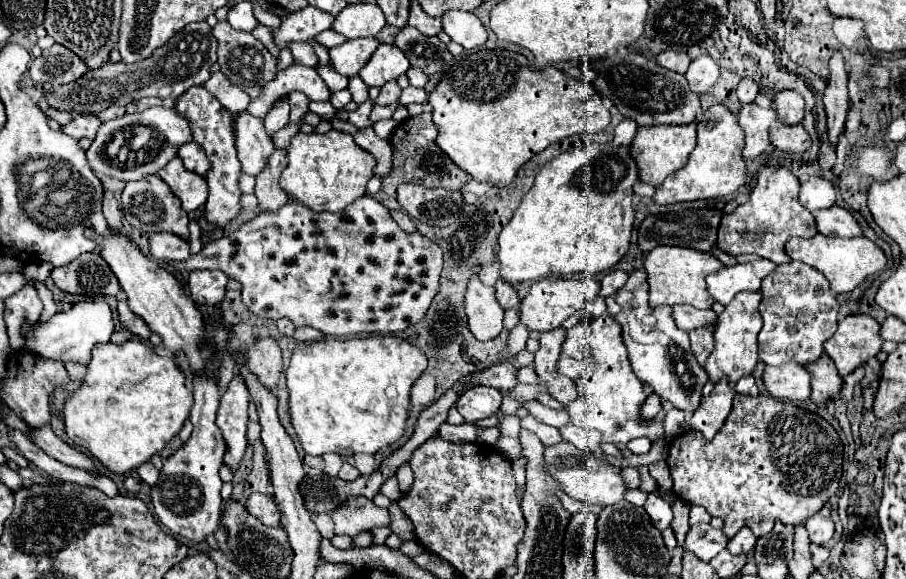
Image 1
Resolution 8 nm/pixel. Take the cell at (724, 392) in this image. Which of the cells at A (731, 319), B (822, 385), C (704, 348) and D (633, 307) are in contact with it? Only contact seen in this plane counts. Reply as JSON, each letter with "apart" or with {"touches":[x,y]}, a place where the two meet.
{"A":{"touches":[726,382]},"B":"apart","C":"apart","D":{"touches":[695,408]}}

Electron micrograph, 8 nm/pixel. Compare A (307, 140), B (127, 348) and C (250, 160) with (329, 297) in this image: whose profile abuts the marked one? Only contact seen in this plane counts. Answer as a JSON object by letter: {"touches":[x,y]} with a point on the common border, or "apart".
{"A":{"touches":[326,211]},"B":"apart","C":"apart"}

